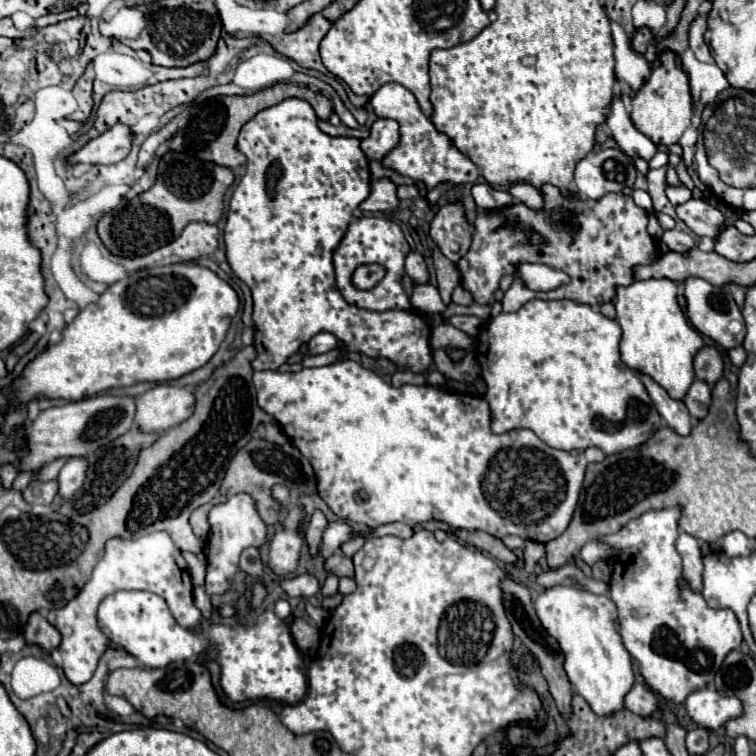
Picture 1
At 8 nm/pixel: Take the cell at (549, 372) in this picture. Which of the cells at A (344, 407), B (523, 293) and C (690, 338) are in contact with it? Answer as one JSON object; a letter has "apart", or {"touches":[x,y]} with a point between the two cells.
{"A":{"touches":[535,434]},"B":{"touches":[520,307]},"C":{"touches":[619,348]}}

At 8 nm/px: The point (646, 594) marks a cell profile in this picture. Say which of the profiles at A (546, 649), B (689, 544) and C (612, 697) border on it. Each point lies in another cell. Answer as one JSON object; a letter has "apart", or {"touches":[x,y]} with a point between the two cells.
{"A":"apart","B":{"touches":[682,566]},"C":{"touches":[618,626]}}

